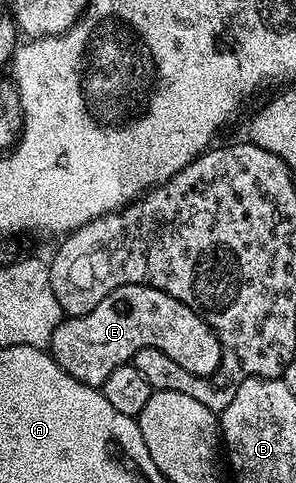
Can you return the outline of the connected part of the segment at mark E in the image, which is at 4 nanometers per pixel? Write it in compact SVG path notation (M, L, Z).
M150 286L115 288L115 292L103 296L91 312L78 318L62 317L47 350L63 372L75 376L75 380L83 384L100 388L115 368L132 363L135 352L143 348L163 352L175 360L179 368L187 368L189 374L200 378L216 374L221 366L221 341L213 329L187 308L187 304Z

